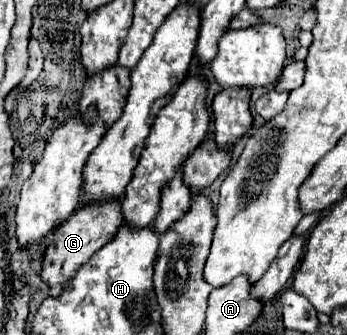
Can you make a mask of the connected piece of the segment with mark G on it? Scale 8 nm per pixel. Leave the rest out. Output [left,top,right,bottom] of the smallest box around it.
[41,201,123,297]

